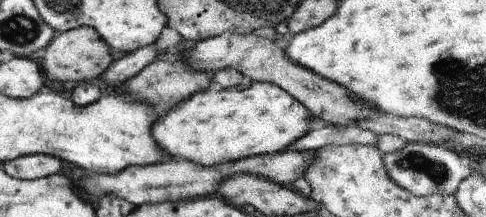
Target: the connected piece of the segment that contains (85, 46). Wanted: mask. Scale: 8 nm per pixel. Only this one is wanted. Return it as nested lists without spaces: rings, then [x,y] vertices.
[[[82,26],[58,33],[47,45],[41,65],[44,77],[54,81],[85,82],[100,77],[114,63],[111,47],[94,27]]]

